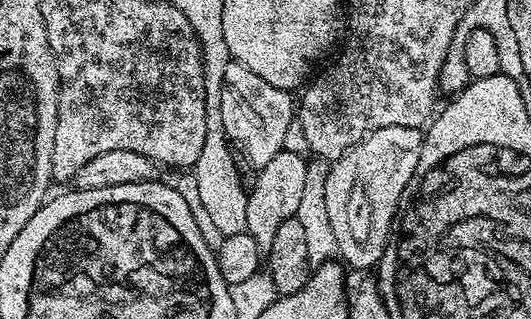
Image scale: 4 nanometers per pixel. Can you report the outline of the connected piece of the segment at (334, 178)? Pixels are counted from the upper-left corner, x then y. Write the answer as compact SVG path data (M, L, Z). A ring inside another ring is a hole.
M380 128L332 161L325 187L327 216L331 218L340 255L345 255L355 267L369 268L378 263L379 251L387 242L389 220L380 216L373 204L385 204L389 196L404 197L415 166L419 166L422 139L416 128Z

